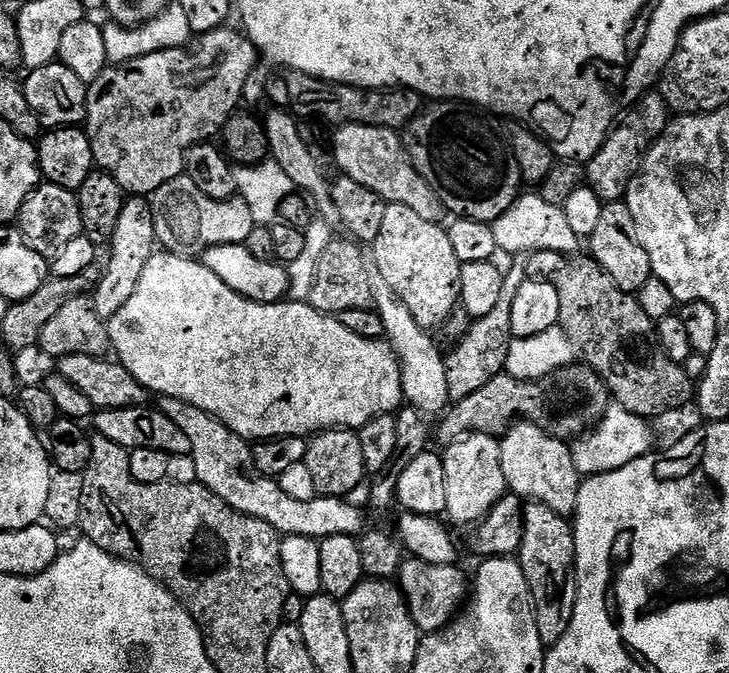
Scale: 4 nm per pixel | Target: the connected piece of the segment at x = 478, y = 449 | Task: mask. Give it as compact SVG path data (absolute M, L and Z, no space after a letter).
M469 432L449 443L443 449L446 466L446 513L456 524L475 525L487 516L488 511L506 494L508 483L502 474L500 442L495 436Z

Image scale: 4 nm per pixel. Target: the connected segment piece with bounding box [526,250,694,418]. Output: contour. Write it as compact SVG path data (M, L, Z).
M554 250L531 253L526 260L526 272L533 280L545 280L554 290L558 290L560 303L559 327L570 338L573 353L588 367L596 371L608 386L611 399L619 407L636 416L653 418L664 416L675 408L684 408L694 400L694 382L687 376L682 364L674 362L662 350L660 339L656 337L656 321L642 310L635 295L622 291L598 266L598 262L588 254L565 254Z

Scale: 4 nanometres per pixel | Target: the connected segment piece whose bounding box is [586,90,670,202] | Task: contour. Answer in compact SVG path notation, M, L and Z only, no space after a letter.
M656 90L645 92L617 119L596 157L587 161L587 187L595 190L601 200L605 202L623 201L628 195L628 185L631 184L635 176L640 175L644 159L648 157L648 151L659 140L660 135L667 130L669 123L670 113L664 97Z

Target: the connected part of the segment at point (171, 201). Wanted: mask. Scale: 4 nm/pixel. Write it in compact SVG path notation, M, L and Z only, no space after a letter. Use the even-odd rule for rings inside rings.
M187 174L174 178L174 182L166 182L150 197L156 239L164 244L169 253L178 256L195 257L203 254L209 248L223 244L247 244L250 230L258 227L254 214L250 214L250 206L239 198L230 200L215 200L206 198L198 186Z

